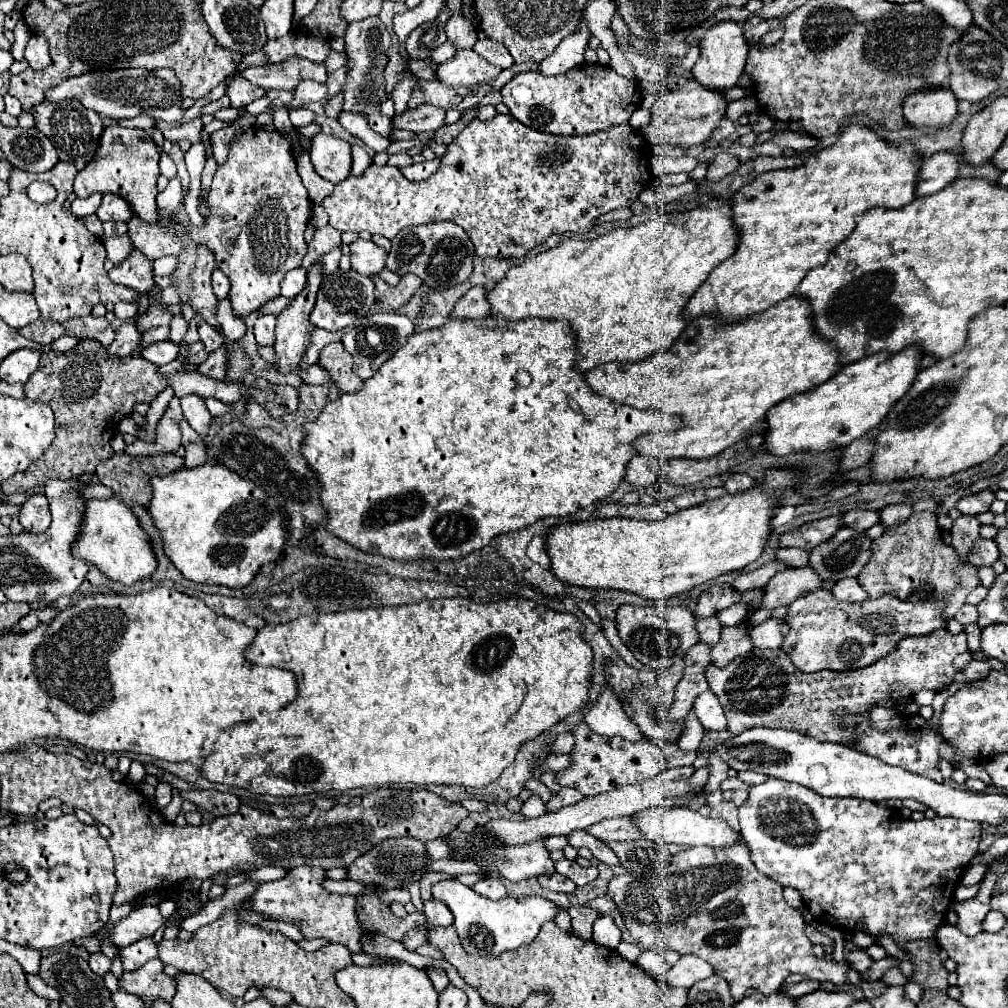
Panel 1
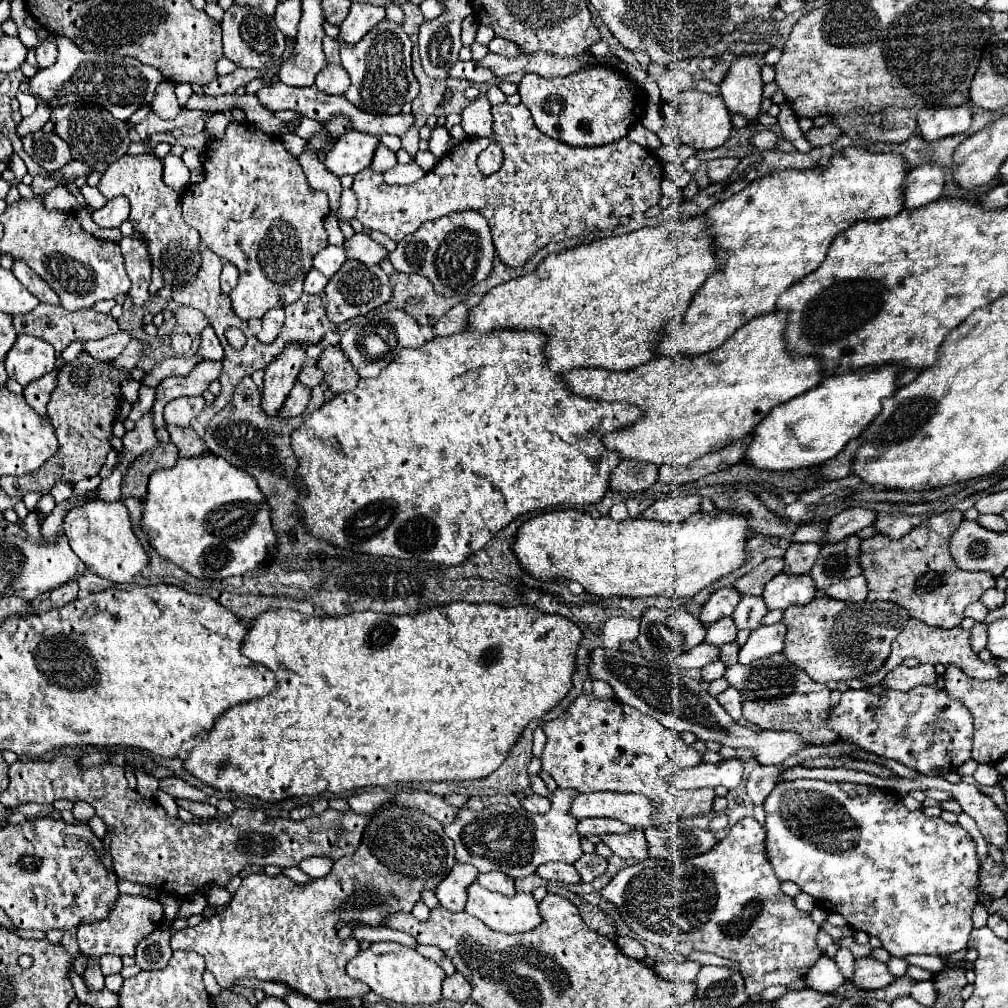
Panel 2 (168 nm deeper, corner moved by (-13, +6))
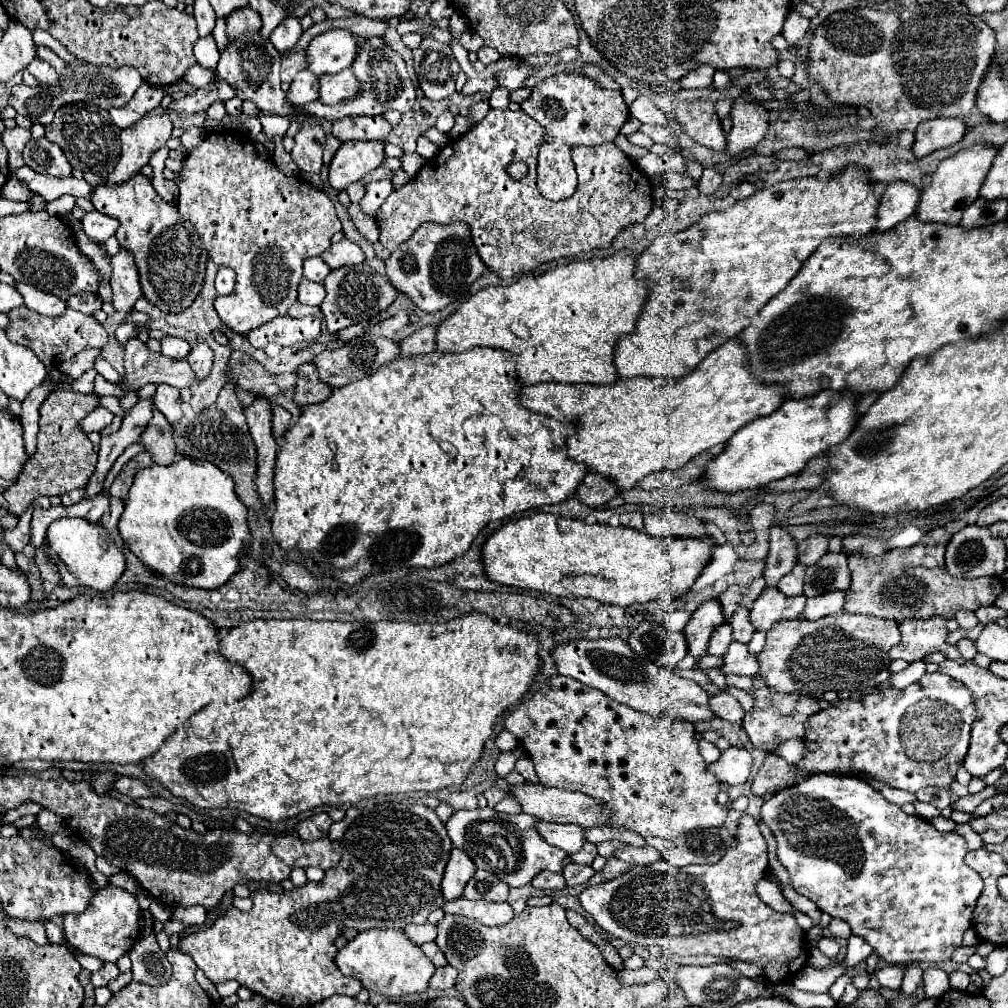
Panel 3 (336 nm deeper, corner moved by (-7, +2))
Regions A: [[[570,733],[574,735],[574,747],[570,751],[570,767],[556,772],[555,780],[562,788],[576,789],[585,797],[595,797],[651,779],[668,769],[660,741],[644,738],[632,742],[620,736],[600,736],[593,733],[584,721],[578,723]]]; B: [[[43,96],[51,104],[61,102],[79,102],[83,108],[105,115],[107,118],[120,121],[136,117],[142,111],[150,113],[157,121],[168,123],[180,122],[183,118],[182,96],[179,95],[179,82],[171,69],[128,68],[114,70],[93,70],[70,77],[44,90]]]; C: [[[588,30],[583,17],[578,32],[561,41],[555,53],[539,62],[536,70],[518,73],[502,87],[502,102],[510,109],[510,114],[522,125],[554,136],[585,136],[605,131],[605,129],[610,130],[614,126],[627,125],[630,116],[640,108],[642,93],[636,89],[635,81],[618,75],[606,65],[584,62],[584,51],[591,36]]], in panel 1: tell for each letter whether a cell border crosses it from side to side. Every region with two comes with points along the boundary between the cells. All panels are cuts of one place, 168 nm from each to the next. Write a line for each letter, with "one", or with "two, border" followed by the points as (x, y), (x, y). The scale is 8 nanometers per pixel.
A: one
B: one
C: two, border (583, 62), (554, 75), (544, 75), (536, 71)

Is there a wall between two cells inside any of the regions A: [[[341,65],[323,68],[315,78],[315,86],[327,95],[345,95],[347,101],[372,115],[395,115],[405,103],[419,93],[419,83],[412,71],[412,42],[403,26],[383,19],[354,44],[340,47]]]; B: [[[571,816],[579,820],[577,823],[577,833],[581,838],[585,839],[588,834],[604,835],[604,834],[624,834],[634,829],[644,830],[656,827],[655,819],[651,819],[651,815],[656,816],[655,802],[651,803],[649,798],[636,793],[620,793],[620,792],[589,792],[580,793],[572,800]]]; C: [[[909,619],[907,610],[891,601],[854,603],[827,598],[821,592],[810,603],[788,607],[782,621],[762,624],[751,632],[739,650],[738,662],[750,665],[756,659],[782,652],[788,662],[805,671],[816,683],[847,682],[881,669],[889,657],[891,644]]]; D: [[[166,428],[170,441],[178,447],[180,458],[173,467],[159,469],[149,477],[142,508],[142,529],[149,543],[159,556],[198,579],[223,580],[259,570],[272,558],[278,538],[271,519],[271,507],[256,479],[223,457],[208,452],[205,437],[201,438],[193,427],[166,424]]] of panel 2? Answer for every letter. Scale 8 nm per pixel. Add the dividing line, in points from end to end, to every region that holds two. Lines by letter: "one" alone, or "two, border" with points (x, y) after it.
A: two, border (341, 65), (349, 78), (345, 94)
B: two, border (579, 820), (591, 816), (606, 816), (618, 818), (634, 828)
C: two, border (782, 621), (786, 626), (782, 652)
D: two, border (208, 452), (197, 456), (180, 458)

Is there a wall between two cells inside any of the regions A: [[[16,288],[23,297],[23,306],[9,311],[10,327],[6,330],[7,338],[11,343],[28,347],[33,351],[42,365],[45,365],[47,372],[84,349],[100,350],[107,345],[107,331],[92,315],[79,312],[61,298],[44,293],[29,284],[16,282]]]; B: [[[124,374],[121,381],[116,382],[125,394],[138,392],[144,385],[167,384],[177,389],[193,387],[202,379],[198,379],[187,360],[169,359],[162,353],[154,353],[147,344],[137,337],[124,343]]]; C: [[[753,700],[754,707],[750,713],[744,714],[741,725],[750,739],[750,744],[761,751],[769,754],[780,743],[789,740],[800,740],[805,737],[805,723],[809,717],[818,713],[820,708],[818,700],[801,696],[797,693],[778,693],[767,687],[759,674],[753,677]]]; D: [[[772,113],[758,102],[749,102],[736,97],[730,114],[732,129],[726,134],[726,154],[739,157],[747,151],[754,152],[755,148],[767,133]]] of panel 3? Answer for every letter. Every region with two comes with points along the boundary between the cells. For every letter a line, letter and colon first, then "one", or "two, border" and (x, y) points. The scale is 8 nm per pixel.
A: two, border (23, 304), (40, 314), (51, 317), (61, 314), (68, 306)
B: one
C: one
D: one

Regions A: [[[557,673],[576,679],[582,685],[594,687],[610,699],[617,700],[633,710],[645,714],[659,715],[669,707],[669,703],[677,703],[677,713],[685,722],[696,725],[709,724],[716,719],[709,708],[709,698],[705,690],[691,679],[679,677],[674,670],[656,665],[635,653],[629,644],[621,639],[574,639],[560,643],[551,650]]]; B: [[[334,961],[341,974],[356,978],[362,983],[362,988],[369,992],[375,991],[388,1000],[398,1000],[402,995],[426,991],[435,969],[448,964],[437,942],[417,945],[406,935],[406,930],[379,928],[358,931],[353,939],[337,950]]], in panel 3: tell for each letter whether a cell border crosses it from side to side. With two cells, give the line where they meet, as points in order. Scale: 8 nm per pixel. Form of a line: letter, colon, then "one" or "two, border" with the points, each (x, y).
A: one
B: two, border (420, 945), (419, 948), (435, 968)

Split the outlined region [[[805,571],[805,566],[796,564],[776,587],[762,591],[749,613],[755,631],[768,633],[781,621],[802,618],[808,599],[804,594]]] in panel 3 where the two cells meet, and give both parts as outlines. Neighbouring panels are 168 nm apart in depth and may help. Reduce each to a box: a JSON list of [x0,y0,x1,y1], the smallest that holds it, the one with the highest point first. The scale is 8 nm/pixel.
[[776,564,806,597],[749,587,807,633]]

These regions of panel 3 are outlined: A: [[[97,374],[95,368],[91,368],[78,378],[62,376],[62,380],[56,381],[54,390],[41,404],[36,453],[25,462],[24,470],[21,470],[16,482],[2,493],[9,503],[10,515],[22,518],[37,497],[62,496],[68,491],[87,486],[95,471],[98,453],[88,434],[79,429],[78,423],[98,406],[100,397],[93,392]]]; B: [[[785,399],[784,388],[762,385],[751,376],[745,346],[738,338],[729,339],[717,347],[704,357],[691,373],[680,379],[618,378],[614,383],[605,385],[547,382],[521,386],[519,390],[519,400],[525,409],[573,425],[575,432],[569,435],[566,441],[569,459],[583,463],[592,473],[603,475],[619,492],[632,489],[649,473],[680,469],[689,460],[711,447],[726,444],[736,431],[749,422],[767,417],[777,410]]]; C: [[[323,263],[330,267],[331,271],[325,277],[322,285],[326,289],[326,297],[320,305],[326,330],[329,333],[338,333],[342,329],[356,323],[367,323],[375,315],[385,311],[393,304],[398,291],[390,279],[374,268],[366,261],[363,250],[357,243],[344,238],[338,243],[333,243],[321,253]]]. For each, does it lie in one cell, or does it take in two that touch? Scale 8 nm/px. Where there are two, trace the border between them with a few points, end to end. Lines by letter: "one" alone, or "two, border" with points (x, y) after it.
A: two, border (54, 390), (69, 387), (79, 393), (93, 394)
B: one
C: two, border (365, 261), (353, 265), (343, 265), (331, 270)

